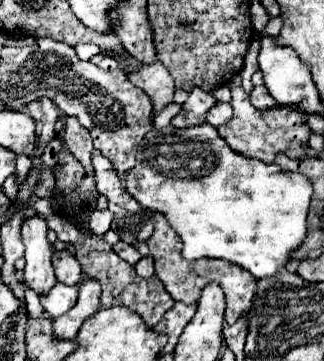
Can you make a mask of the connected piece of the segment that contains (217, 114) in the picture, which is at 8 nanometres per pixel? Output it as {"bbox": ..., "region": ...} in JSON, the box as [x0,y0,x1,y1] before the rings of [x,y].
{"bbox":[208,102,232,128],"region":[[[218,102],[216,106],[212,106],[212,112],[208,112],[208,122],[214,128],[220,126],[220,124],[224,124],[224,122],[228,122],[230,118],[232,118],[232,108],[226,102]]]}

